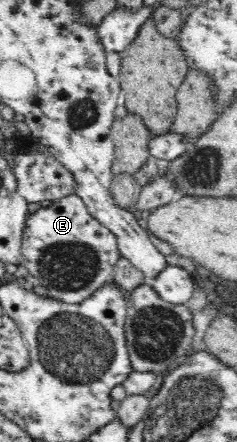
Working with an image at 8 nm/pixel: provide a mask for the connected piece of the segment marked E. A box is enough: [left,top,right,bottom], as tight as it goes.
[22,193,122,304]

